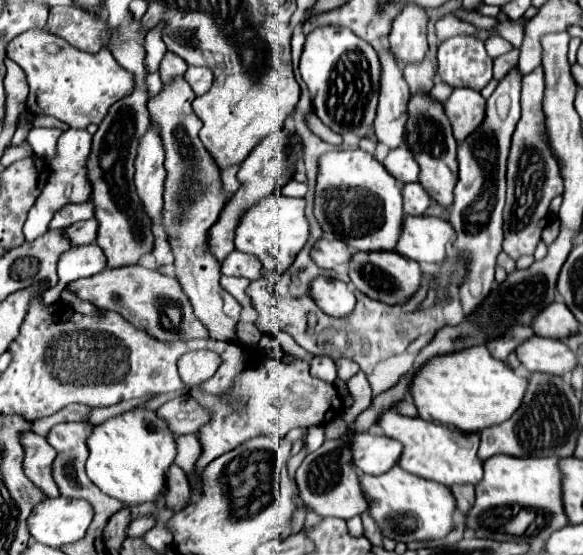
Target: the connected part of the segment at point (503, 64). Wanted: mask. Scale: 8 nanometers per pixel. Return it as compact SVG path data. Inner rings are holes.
M513 48L511 52L495 58L493 60L493 78L495 80L503 80L505 74L509 70L513 70L513 66L517 66L517 60L519 60L519 50L517 48Z

